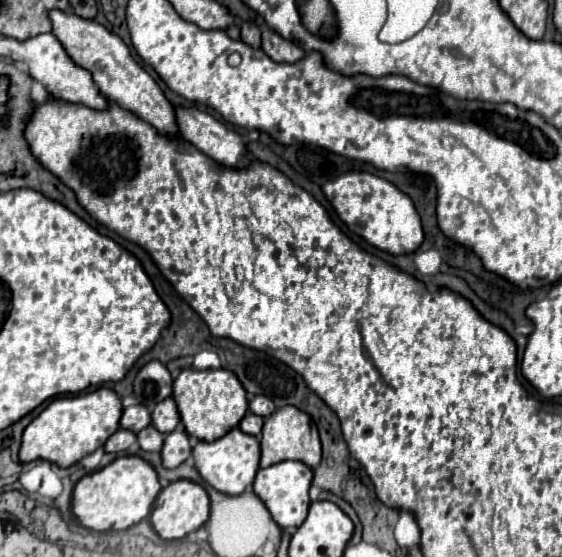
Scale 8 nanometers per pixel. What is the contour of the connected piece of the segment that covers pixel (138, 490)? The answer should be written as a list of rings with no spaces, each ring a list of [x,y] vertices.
[[[121,456],[105,468],[95,470],[93,474],[85,474],[75,484],[71,494],[71,512],[77,524],[89,530],[125,530],[149,516],[153,500],[157,498],[159,490],[161,484],[149,462],[145,462],[139,456]]]

